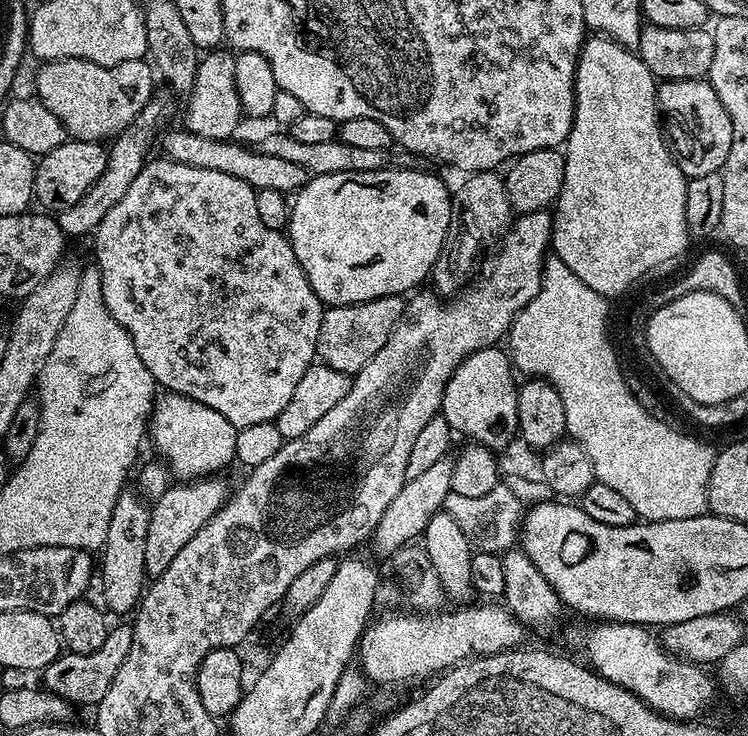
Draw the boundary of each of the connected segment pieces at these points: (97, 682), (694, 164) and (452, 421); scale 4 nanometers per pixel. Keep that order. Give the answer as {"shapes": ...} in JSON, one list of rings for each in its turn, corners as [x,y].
{"shapes":[[[[120,624],[109,627],[106,634],[106,642],[98,646],[90,654],[74,654],[65,651],[50,666],[42,669],[42,687],[45,692],[58,694],[58,698],[67,700],[73,706],[79,704],[89,704],[95,706],[99,704],[102,698],[106,698],[106,690],[110,690],[110,682],[114,682],[114,674],[118,674],[118,666],[130,654],[130,646],[134,642],[132,628],[128,624]]],[[[707,79],[666,80],[657,87],[656,102],[665,117],[672,116],[666,136],[684,177],[720,172],[730,154],[732,123],[726,106],[722,106],[722,98],[714,94],[714,86]]],[[[497,346],[470,354],[454,370],[450,382],[446,382],[444,397],[440,403],[440,412],[452,427],[453,433],[460,432],[469,441],[485,444],[493,450],[503,450],[518,436],[518,376],[514,371],[511,355],[503,347]]]]}

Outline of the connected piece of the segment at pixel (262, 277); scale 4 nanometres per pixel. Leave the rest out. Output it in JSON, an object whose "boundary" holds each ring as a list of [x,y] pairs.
{"boundary":[[[149,159],[142,166],[138,178],[134,178],[130,185],[130,190],[126,190],[126,195],[111,208],[106,218],[102,218],[95,230],[94,264],[100,270],[106,310],[110,310],[110,314],[114,314],[114,322],[118,322],[118,326],[122,326],[126,334],[130,334],[130,342],[134,342],[138,358],[142,358],[146,370],[150,370],[161,389],[178,396],[194,398],[202,402],[202,406],[218,410],[218,414],[222,414],[222,418],[226,418],[226,422],[230,422],[237,430],[254,426],[258,422],[273,422],[282,406],[290,402],[302,374],[306,374],[306,370],[317,359],[318,330],[322,326],[325,305],[321,304],[318,294],[310,286],[287,235],[278,230],[270,230],[270,226],[265,226],[262,218],[258,218],[256,189],[233,174],[222,173],[221,170],[196,169],[176,160],[161,159]]]}

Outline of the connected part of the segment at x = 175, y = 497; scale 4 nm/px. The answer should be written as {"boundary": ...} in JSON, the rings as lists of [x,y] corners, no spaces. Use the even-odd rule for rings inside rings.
{"boundary":[[[205,478],[176,482],[168,487],[162,498],[154,501],[150,508],[150,530],[146,532],[146,570],[145,577],[155,578],[174,562],[178,550],[214,518],[214,514],[222,507],[230,495],[230,488],[220,478]]]}

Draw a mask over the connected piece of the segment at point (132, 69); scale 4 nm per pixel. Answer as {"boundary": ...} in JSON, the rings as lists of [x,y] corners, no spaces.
{"boundary":[[[66,58],[50,60],[39,67],[35,99],[44,103],[50,114],[58,117],[58,122],[62,122],[74,140],[104,142],[119,136],[130,127],[134,118],[138,118],[142,106],[146,106],[154,95],[152,87],[158,84],[153,65],[147,59],[127,60],[107,68],[89,60]]]}

